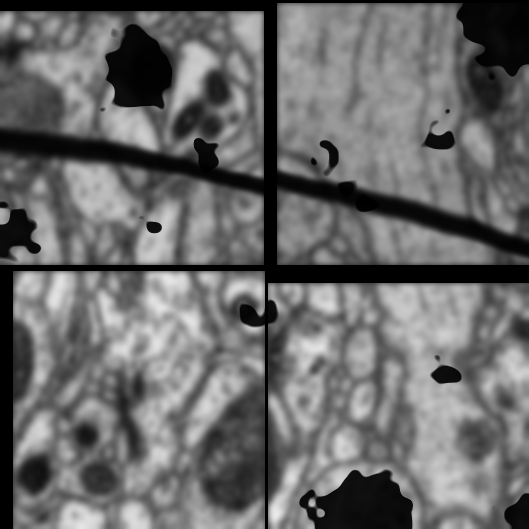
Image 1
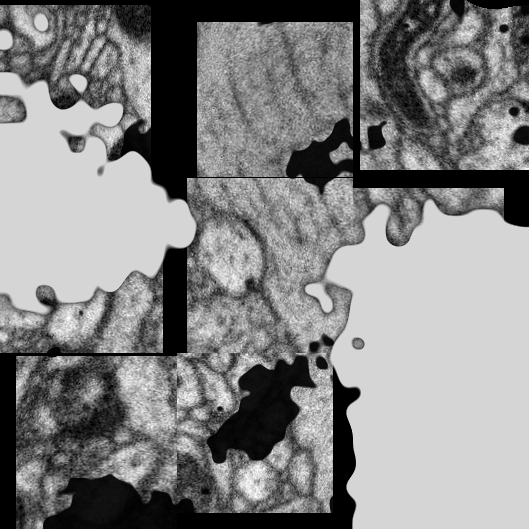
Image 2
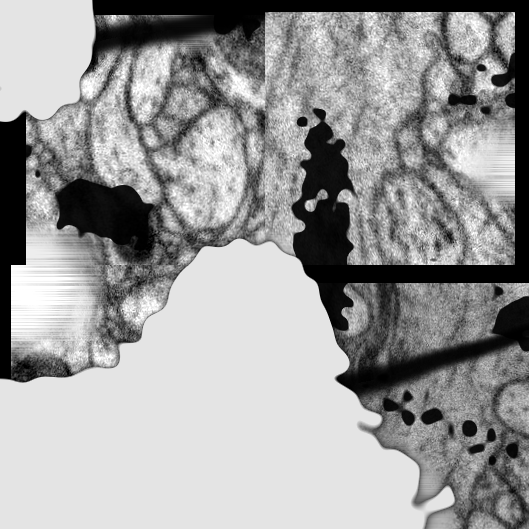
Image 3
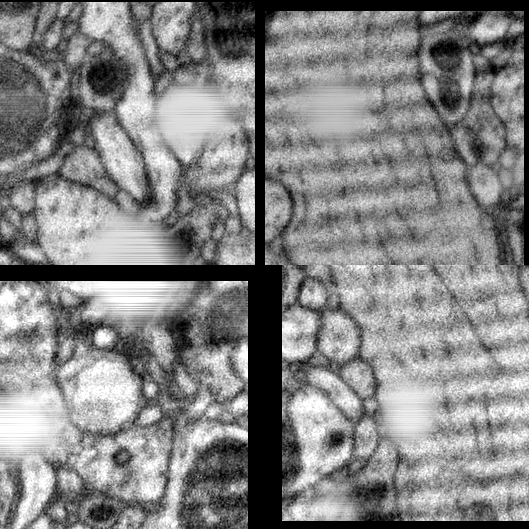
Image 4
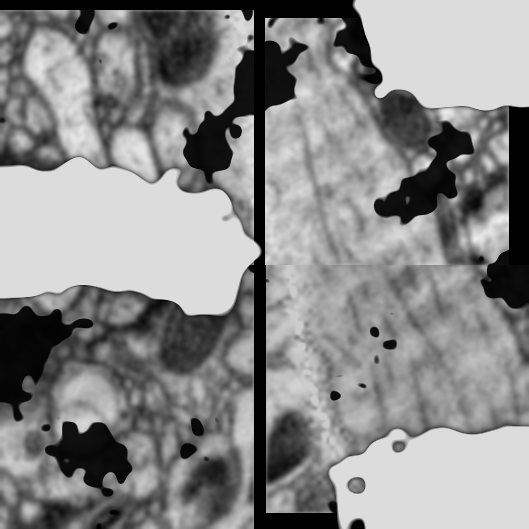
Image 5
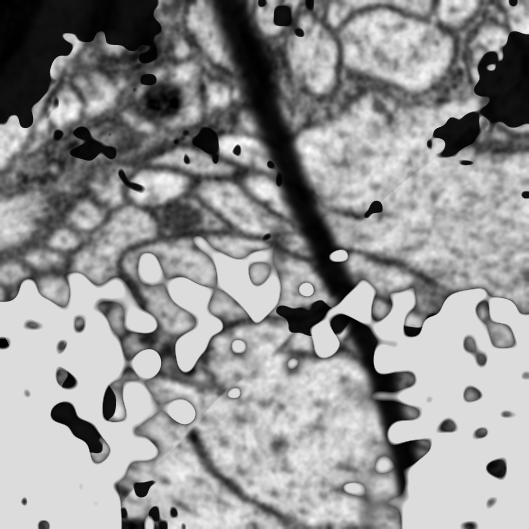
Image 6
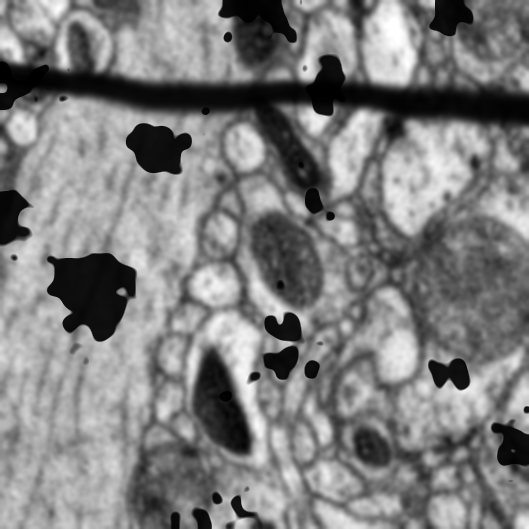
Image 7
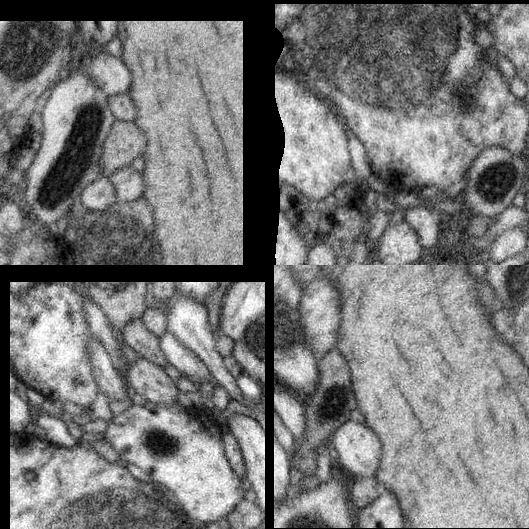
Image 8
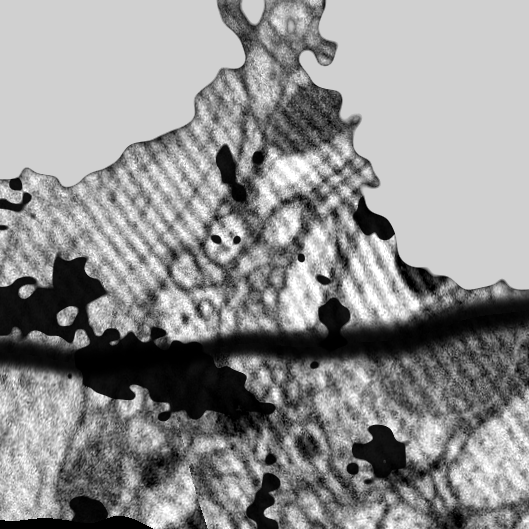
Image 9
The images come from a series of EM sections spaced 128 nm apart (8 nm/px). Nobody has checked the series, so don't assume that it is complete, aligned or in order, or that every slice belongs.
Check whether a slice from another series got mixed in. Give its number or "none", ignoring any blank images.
6

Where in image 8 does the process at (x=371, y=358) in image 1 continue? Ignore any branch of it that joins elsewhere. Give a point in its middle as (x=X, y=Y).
(x=127, y=140)

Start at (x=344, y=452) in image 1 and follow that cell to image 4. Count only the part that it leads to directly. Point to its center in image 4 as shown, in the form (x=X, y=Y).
(x=325, y=439)

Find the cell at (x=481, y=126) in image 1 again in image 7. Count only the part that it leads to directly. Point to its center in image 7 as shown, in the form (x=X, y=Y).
(x=20, y=129)

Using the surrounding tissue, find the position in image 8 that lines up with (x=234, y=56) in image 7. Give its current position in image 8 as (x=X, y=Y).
(x=356, y=287)

